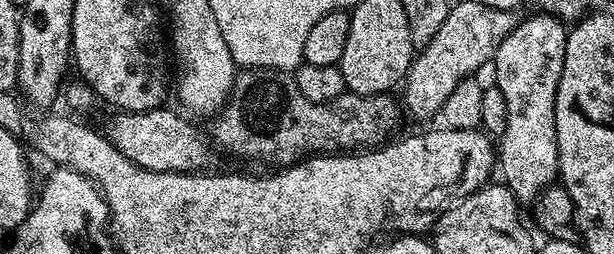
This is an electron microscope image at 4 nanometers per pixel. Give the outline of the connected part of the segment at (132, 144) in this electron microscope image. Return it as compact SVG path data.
M167 106L155 107L152 111L116 113L106 134L116 148L142 169L151 171L182 171L200 173L211 157L209 140L200 136L200 131L192 123L187 123L176 111L167 111Z

